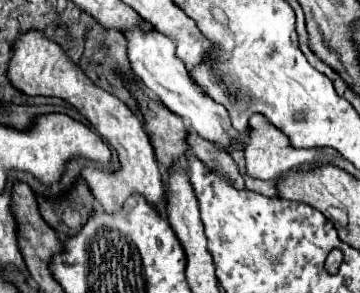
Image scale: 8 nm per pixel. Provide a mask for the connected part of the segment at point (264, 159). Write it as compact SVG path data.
M252 116L250 118L250 128L252 128L252 134L250 134L250 140L244 148L244 154L246 154L246 174L250 178L258 178L258 180L272 180L272 178L278 178L280 174L300 166L300 164L310 164L316 160L318 152L330 152L330 154L338 154L334 152L332 148L314 148L314 150L296 150L290 146L288 138L284 134L280 134L280 130L276 130L274 126L270 126L266 122L266 118L260 118L260 116Z

